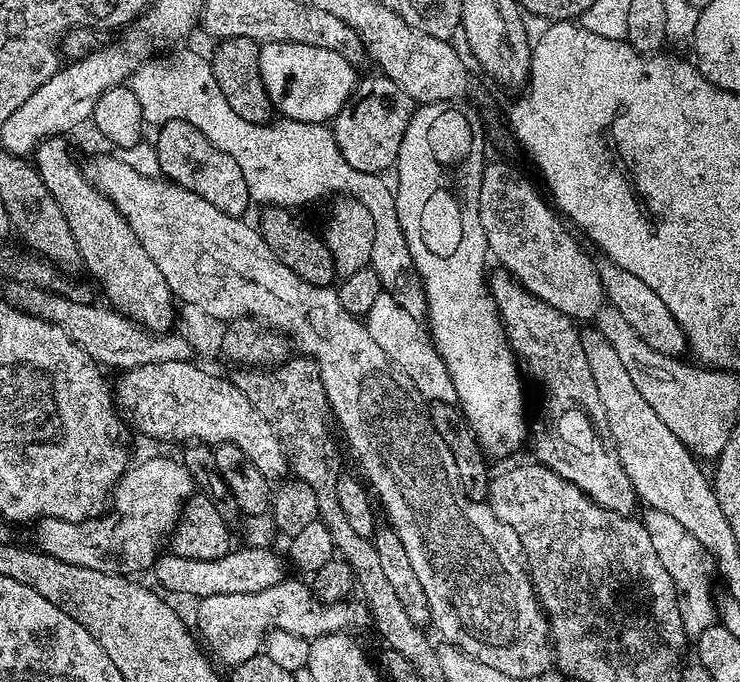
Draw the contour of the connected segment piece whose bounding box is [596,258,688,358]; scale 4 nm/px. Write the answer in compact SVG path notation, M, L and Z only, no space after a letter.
M607 258L597 259L596 269L607 303L626 317L626 322L630 322L630 326L638 333L638 338L646 342L646 346L651 346L658 354L666 354L673 358L685 355L683 352L688 348L686 334L678 326L674 314L670 314L666 302L662 302L662 298L658 298L658 294L654 294L654 290L650 290L650 286L646 286L642 278L630 274L630 270L622 270L622 266Z

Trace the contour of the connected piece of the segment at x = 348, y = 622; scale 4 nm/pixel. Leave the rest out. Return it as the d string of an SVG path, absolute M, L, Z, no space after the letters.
M286 578L278 586L270 586L270 590L258 590L258 594L210 594L203 597L197 604L200 605L196 608L197 629L195 628L195 631L207 649L210 652L212 650L211 655L217 661L220 659L222 663L228 664L227 666L235 666L254 658L263 649L264 637L273 628L288 630L290 634L298 634L311 642L331 632L347 633L352 630L348 628L356 628L363 620L366 620L366 612L363 607L355 608L352 602L323 604L305 581L303 584L302 581L292 580L292 578Z

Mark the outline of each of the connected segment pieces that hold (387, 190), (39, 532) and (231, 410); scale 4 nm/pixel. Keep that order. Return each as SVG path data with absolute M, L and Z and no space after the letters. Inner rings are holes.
M184 52L173 60L155 60L141 64L130 77L130 87L138 98L138 106L142 106L145 121L159 126L171 120L185 120L202 130L218 150L230 154L230 158L238 162L238 170L242 170L242 178L246 178L248 195L255 203L257 200L260 206L296 210L299 204L308 204L315 198L316 184L337 184L340 190L360 200L362 206L370 210L374 230L380 228L380 232L388 232L388 228L398 222L396 197L389 181L387 184L383 175L374 172L354 170L354 166L342 158L335 131L328 124L307 124L283 118L255 124L234 114L230 102L222 90L218 90L207 55ZM176 68L188 68L192 76L180 76L175 84L172 75Z
M154 456L152 458L148 458L138 465L136 465L136 463L131 465L128 471L124 473L123 478L116 484L116 487L112 491L114 500L116 496L116 511L111 512L110 510L102 515L92 517L88 520L83 520L80 523L66 522L60 518L46 518L45 520L37 520L34 524L34 528L36 528L36 541L34 541L35 547L41 552L45 552L54 558L58 558L62 562L70 562L74 565L86 566L87 569L98 570L99 573L136 576L138 575L136 573L142 572L146 569L149 571L155 565L156 558L163 549L161 548L163 540L165 543L165 540L171 535L172 530L176 527L176 522L179 520L180 514L183 511L185 500L189 499L193 495L195 488L196 487L190 473L179 459L174 460L166 456Z
M179 360L178 362L158 362L147 364L141 368L129 368L124 376L114 384L114 403L119 415L128 420L144 436L152 440L186 440L185 442L199 442L201 445L215 446L218 444L233 444L262 470L262 474L270 482L280 482L289 475L290 461L284 450L284 444L274 434L274 426L254 410L250 398L238 390L238 386L231 379L223 380L204 368L199 368L192 360Z

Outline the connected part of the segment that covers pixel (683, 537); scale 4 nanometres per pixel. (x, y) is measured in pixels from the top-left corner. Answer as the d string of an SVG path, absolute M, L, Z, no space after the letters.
M645 507L643 511L642 523L650 534L650 542L654 542L654 551L658 554L662 566L666 566L666 574L670 574L681 599L680 613L684 630L689 637L701 636L718 620L718 600L716 596L712 597L711 578L714 577L714 561L702 542L698 542L698 538L694 538L694 534L688 532L682 526L682 522L670 518L670 514L662 514L662 510Z

